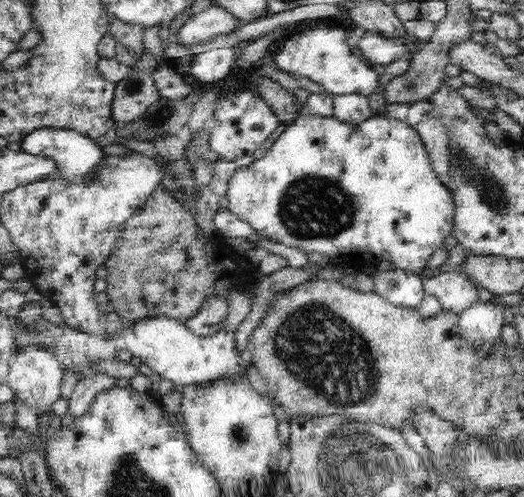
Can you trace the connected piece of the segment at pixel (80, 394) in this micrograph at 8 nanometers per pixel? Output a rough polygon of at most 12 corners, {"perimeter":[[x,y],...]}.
{"perimeter":[[105,374],[83,378],[68,398],[77,418],[87,412],[96,394],[115,386]]}

